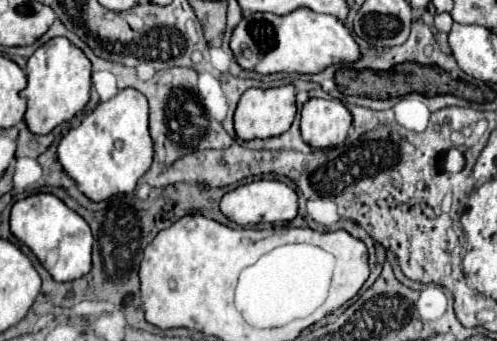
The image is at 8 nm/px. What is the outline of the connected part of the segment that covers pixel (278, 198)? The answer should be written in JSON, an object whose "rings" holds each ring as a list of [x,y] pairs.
{"rings":[[[251,181],[229,191],[221,199],[221,213],[237,225],[253,223],[287,223],[297,215],[297,193],[281,181]]]}

